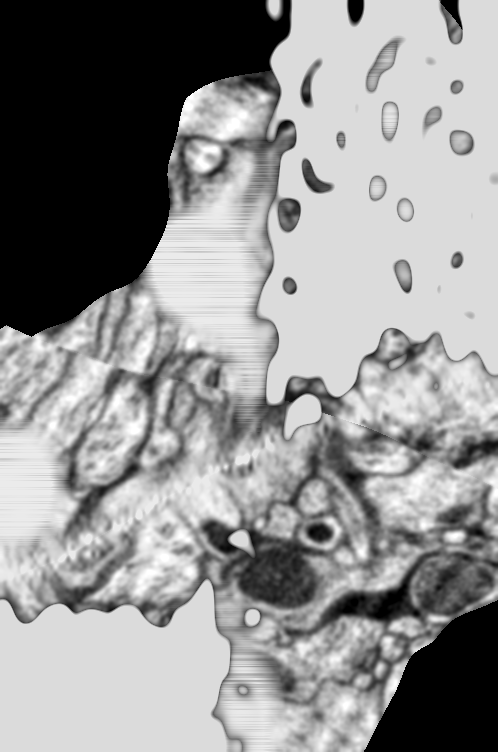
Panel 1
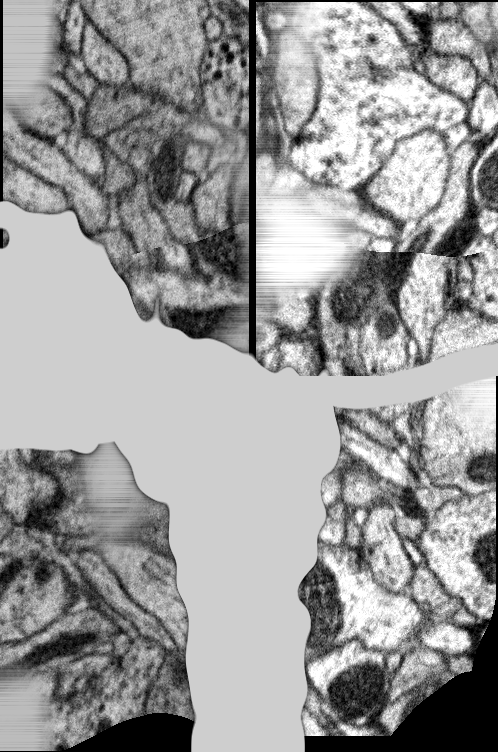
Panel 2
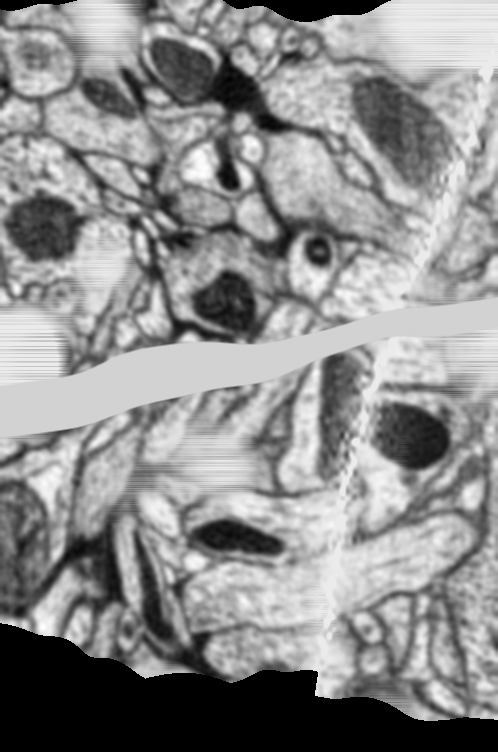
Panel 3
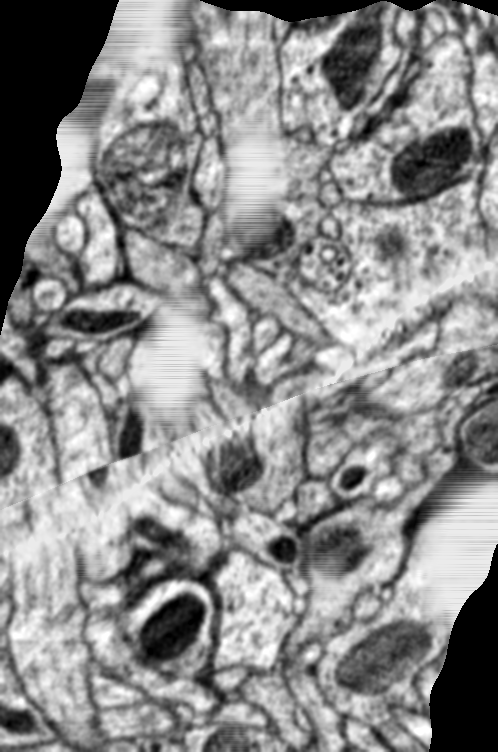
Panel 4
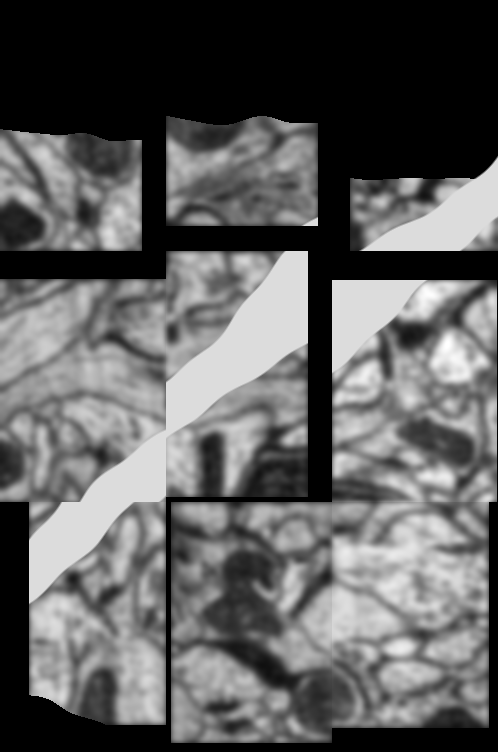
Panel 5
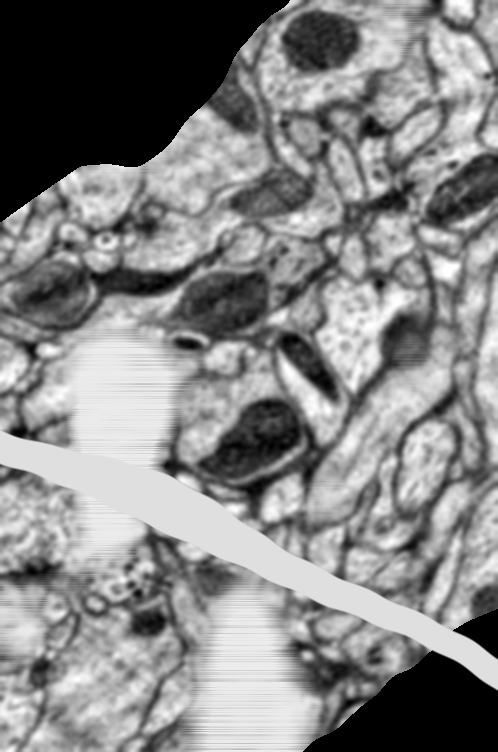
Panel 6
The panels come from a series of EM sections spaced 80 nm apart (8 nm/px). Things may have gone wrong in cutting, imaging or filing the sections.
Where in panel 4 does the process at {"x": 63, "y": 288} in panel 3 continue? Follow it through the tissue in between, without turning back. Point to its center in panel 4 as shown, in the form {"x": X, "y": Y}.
{"x": 327, "y": 277}

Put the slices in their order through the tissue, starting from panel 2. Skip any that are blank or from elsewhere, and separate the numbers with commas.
2, 5, 6, 1, 4, 3

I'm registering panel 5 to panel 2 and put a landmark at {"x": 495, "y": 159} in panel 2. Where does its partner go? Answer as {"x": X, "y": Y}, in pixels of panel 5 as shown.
{"x": 332, "y": 681}

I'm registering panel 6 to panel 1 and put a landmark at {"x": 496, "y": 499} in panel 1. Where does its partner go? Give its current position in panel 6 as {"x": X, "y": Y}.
{"x": 3, "y": 381}

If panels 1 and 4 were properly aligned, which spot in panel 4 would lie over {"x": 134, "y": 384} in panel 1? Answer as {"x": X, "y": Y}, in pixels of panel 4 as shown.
{"x": 108, "y": 474}

